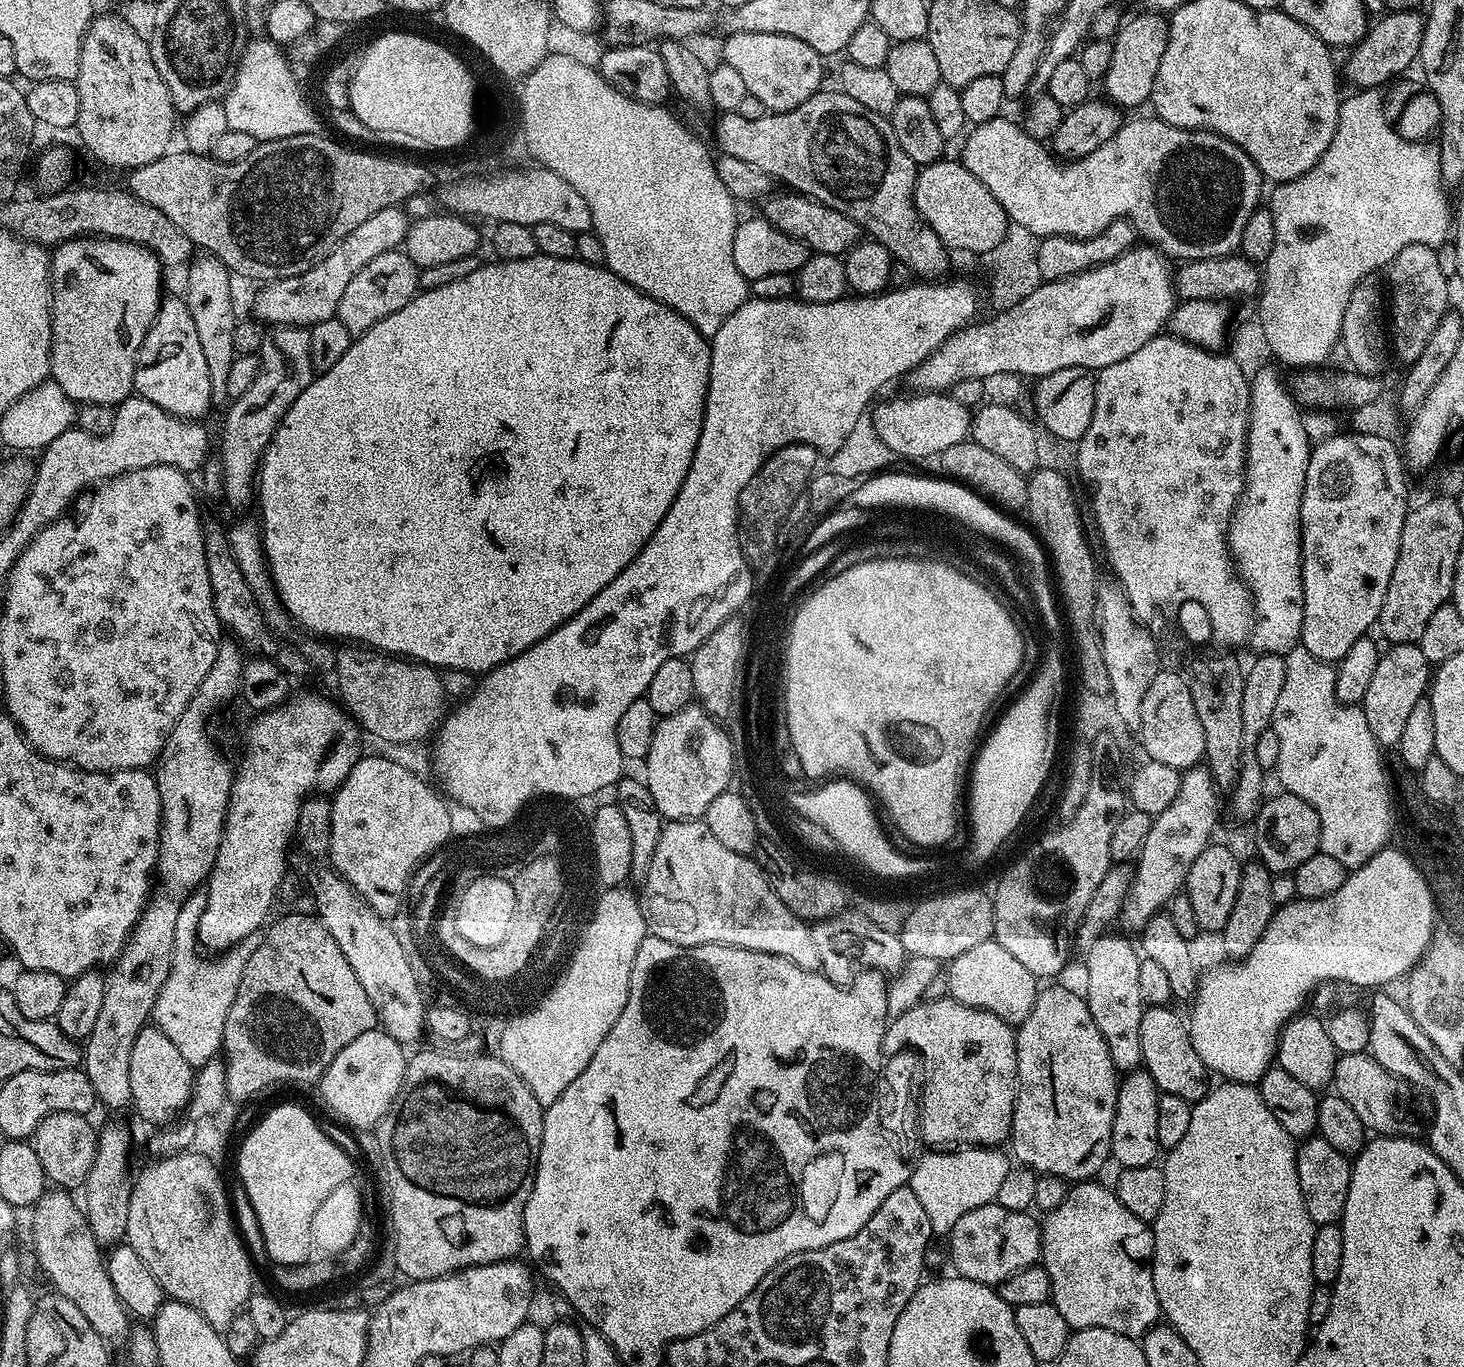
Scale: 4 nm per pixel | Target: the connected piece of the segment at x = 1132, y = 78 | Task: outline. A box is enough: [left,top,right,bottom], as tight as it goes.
[1102,10,1168,110]

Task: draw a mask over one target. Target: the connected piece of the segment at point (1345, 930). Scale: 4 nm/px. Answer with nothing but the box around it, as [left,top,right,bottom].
[1190,846,1437,1085]

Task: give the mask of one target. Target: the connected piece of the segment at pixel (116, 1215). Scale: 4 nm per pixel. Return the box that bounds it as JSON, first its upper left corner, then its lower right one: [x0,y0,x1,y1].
[82,1124,132,1246]

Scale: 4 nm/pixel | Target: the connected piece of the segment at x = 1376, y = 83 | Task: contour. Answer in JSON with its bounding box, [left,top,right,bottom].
[1342,11,1425,89]

